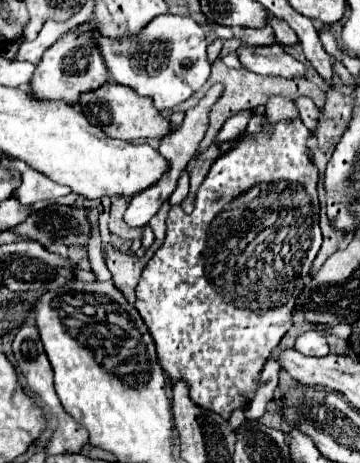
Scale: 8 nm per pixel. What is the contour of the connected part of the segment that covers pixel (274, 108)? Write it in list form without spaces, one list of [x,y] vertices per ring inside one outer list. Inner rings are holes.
[[[284,96],[270,98],[270,102],[266,104],[266,120],[270,124],[278,124],[282,120],[292,120],[292,118],[298,118],[298,108],[294,100]]]

